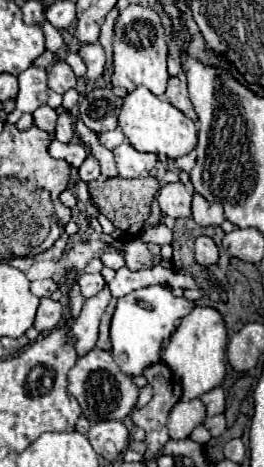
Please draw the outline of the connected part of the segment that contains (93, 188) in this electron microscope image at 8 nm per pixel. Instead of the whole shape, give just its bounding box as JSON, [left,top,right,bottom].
[89,176,159,240]

